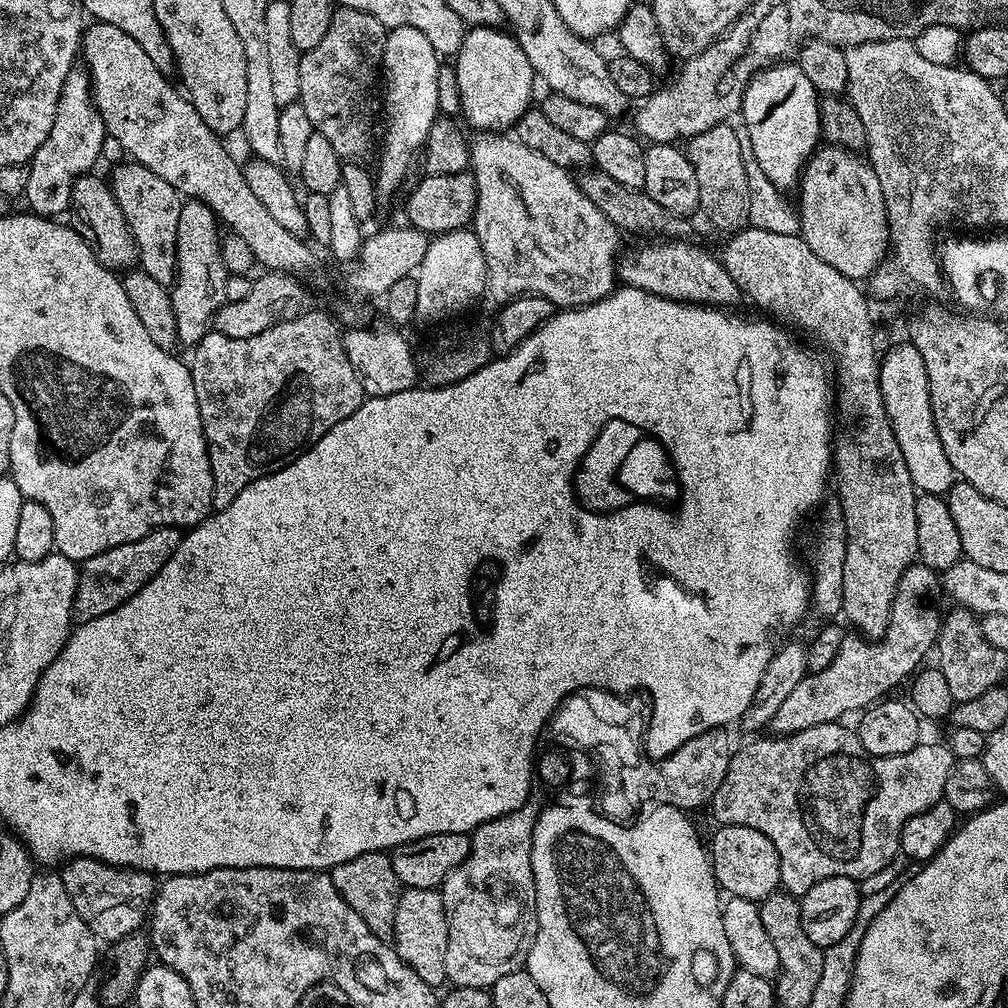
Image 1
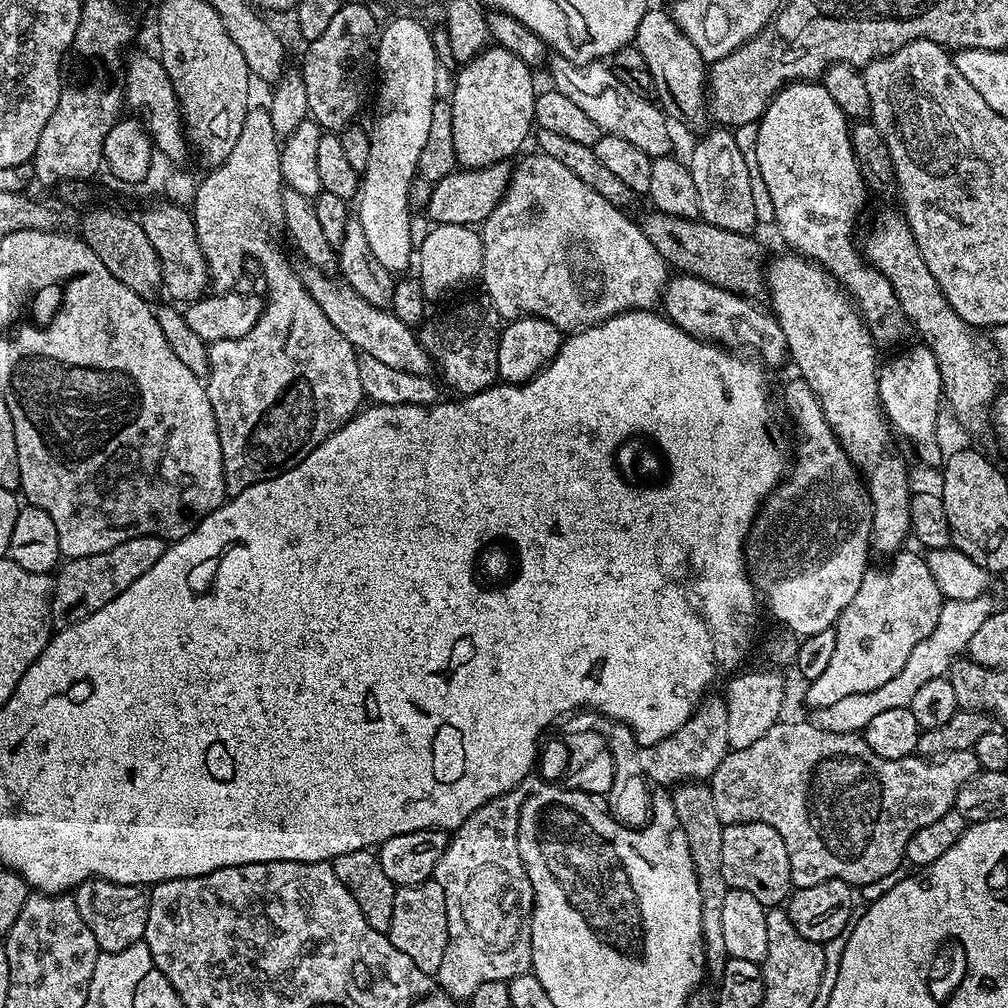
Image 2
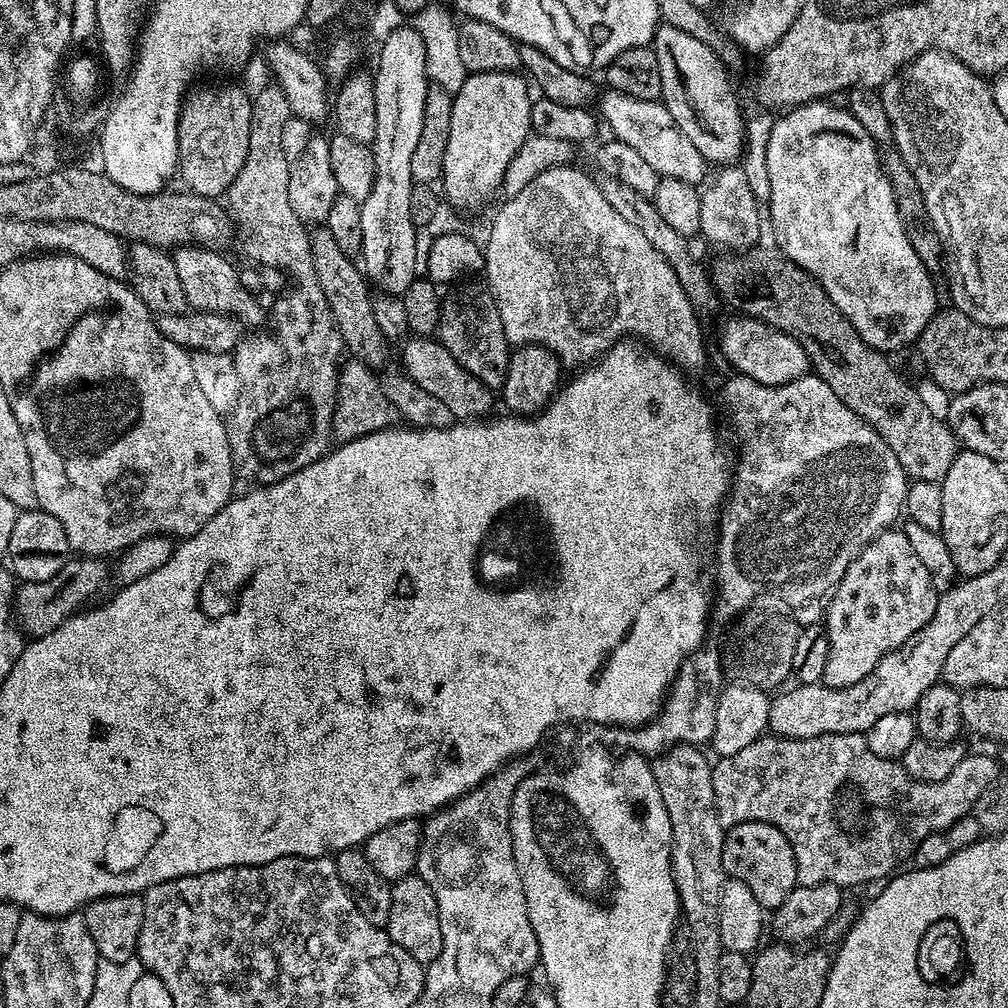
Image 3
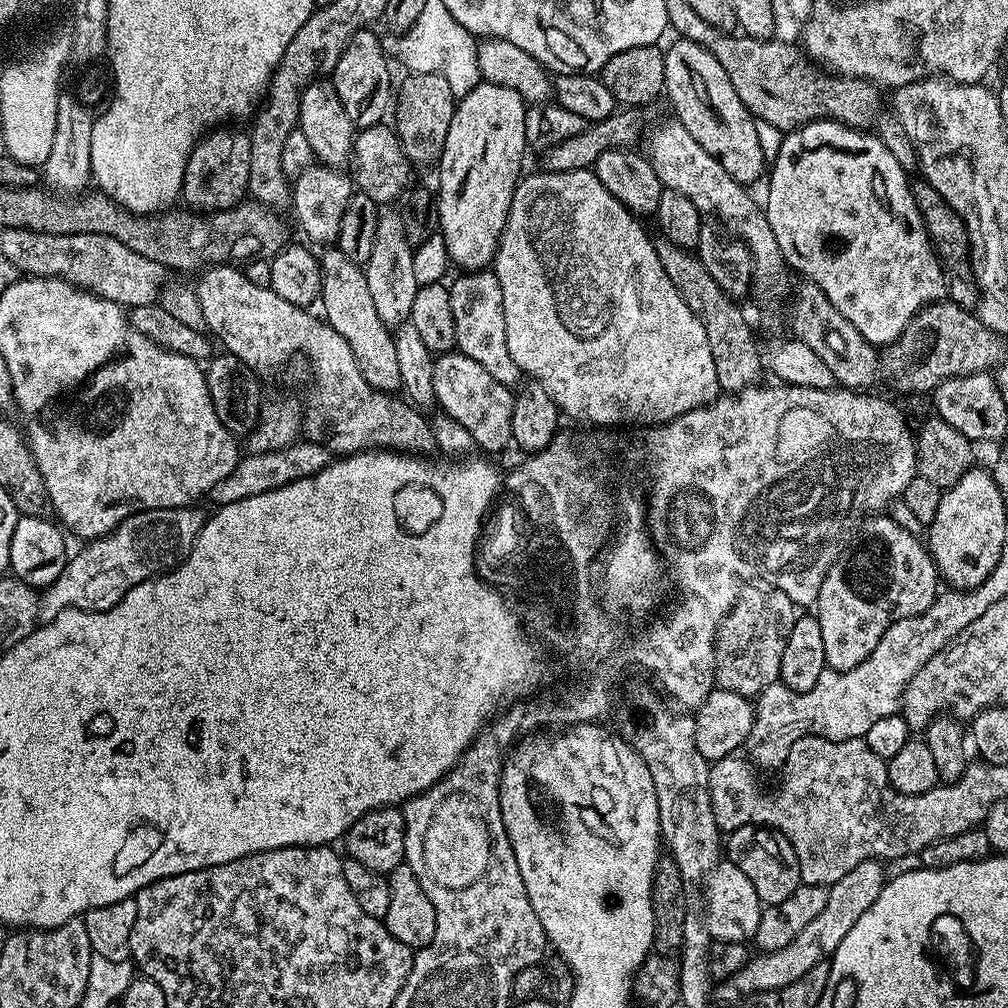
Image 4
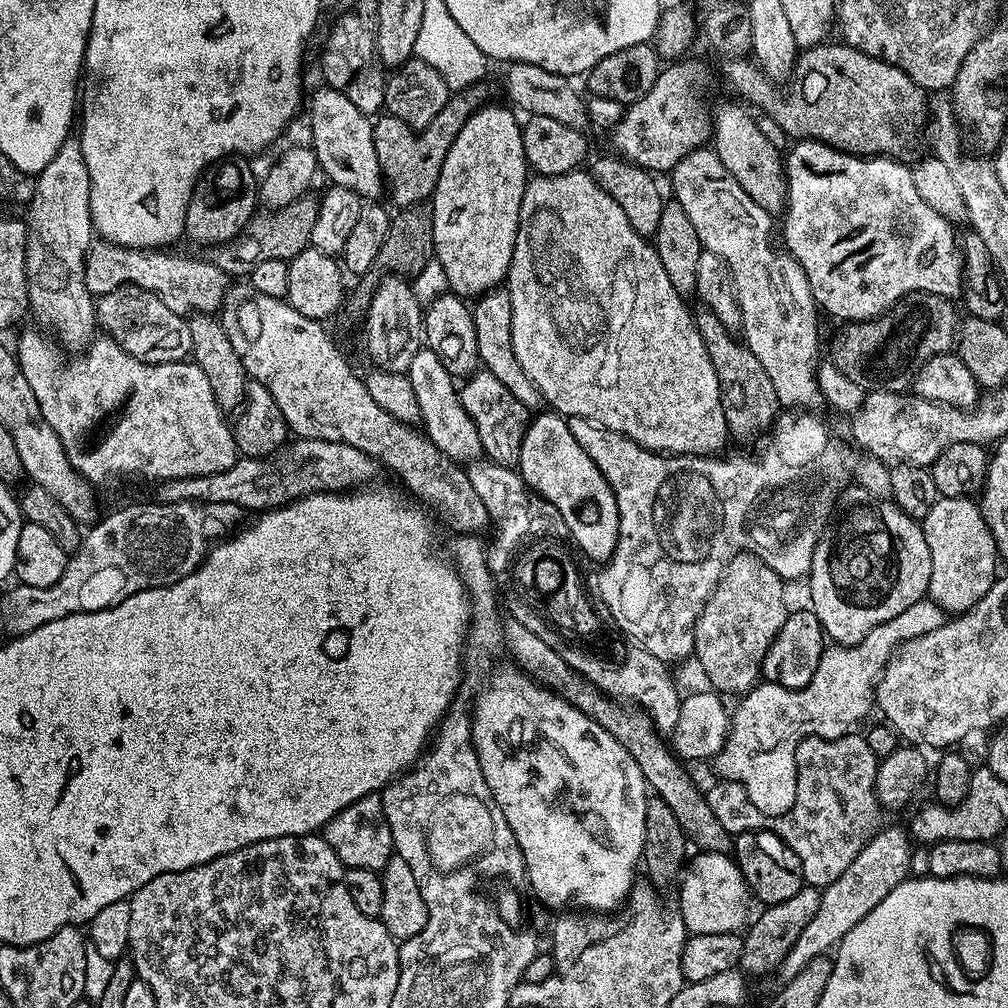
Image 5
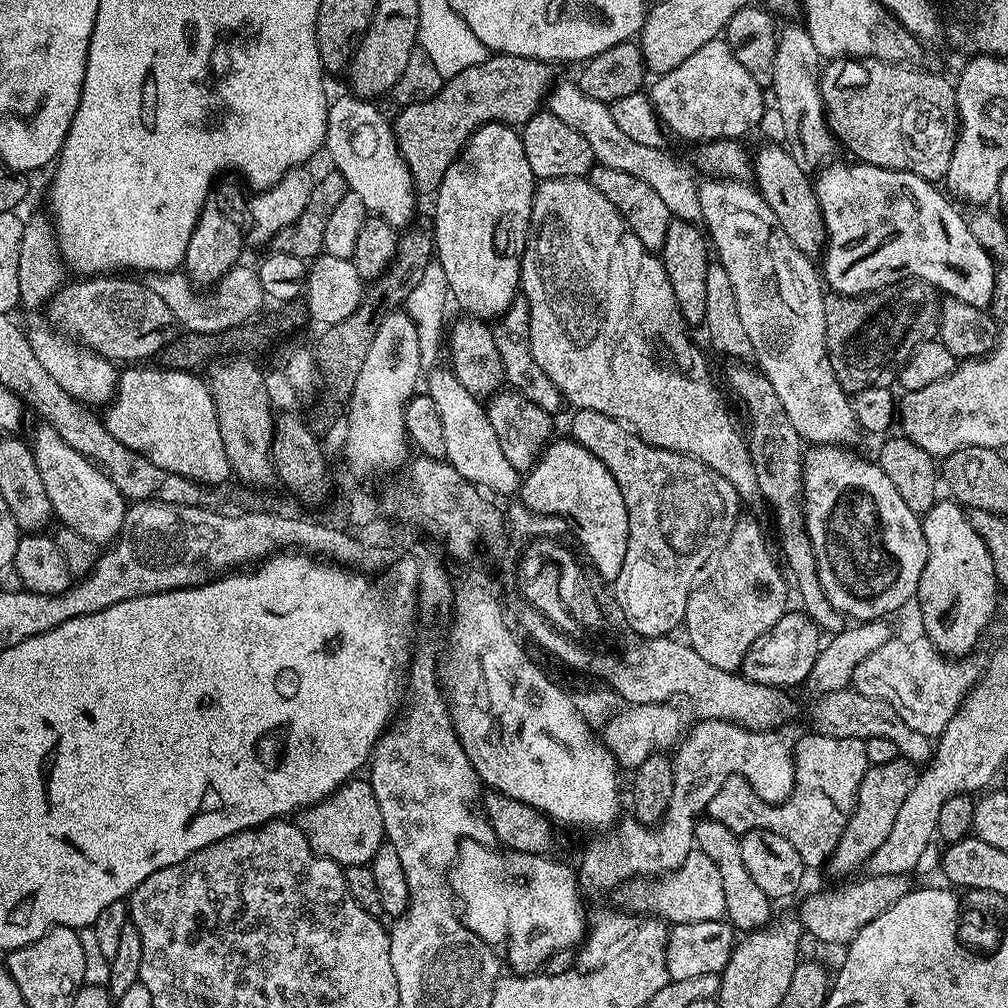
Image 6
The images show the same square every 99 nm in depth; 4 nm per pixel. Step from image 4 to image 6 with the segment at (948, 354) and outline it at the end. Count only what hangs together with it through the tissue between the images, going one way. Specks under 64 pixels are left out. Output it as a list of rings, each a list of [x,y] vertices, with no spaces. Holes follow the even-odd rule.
[[[906,280],[864,296],[829,295],[824,302],[828,361],[845,392],[889,387],[902,357],[917,345],[937,339],[941,303],[941,293],[925,280]]]

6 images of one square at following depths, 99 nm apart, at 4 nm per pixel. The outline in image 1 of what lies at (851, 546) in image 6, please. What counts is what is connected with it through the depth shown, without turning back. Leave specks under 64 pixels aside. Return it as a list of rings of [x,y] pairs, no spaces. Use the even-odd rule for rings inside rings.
[[[923,562],[911,564],[898,582],[892,603],[892,621],[888,623],[882,639],[865,642],[859,635],[845,635],[842,650],[834,654],[834,662],[830,662],[826,670],[804,676],[802,682],[794,686],[790,698],[778,706],[778,714],[774,714],[770,725],[771,731],[778,736],[789,736],[810,730],[810,726],[835,724],[843,721],[843,716],[856,711],[859,713],[885,699],[891,693],[888,691],[898,687],[904,679],[905,683],[925,663],[924,655],[933,651],[940,635],[942,611],[936,605],[936,599],[941,596],[941,577]],[[911,644],[916,645],[912,652],[908,652]]]

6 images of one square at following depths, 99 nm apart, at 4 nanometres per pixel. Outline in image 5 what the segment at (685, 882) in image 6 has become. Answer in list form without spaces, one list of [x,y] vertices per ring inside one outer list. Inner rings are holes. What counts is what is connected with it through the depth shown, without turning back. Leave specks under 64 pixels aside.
[[[728,852],[695,853],[697,856],[687,861],[686,871],[679,881],[680,900],[678,907],[684,924],[691,935],[726,934],[740,932],[749,923],[748,900],[750,893],[742,870]]]

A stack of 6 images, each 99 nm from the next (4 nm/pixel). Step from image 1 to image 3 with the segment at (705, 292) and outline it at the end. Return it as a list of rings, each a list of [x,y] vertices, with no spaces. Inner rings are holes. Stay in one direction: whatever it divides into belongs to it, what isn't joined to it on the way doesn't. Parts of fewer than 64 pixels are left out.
[[[736,314],[733,317],[733,320],[725,322],[720,332],[720,352],[736,367],[733,369],[739,375],[754,378],[754,382],[762,382],[766,386],[789,384],[809,375],[806,350],[790,334],[762,320],[753,320],[751,316]]]

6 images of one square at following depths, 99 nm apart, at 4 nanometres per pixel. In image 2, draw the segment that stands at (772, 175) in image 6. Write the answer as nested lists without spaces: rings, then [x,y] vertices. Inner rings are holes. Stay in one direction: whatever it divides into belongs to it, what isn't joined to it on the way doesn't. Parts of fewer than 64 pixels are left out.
[[[656,6],[649,7],[636,31],[634,46],[646,58],[650,74],[654,78],[654,96],[669,117],[681,120],[692,128],[700,128],[706,120],[706,85],[709,69],[698,54],[698,46],[680,32],[671,11],[664,12]]]

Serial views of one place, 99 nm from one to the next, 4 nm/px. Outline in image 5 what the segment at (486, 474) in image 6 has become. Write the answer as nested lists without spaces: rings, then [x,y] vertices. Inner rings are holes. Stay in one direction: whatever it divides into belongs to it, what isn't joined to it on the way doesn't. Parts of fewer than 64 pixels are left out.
[[[422,346],[414,354],[406,375],[410,378],[410,386],[414,386],[414,398],[418,398],[422,430],[432,439],[434,446],[457,462],[477,459],[484,451],[478,438],[478,426],[474,426],[470,414],[466,414],[460,401],[457,381],[446,370],[446,366],[442,366],[442,358],[438,358],[434,350]]]

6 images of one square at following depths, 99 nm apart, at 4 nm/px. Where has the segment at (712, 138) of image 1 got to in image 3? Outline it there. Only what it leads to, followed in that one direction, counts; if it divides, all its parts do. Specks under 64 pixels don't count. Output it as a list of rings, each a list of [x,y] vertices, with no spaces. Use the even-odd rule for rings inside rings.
[[[717,167],[711,173],[707,183],[703,185],[700,201],[702,202],[702,222],[699,235],[705,236],[714,247],[720,248],[716,250],[744,252],[747,248],[755,248],[761,243],[762,204],[756,200],[754,191],[750,190],[743,167]]]

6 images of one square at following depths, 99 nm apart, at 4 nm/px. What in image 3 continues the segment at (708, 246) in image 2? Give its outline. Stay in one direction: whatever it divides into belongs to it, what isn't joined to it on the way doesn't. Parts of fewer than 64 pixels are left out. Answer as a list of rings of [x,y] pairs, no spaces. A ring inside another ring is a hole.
[[[757,246],[744,252],[720,254],[710,264],[717,297],[737,313],[751,316],[790,334],[806,350],[811,371],[821,376],[842,398],[844,405],[858,414],[894,450],[898,462],[912,480],[939,482],[954,466],[958,451],[955,433],[924,405],[924,400],[892,369],[885,353],[862,342],[850,322],[830,302],[826,290],[805,268],[799,268],[775,246]]]

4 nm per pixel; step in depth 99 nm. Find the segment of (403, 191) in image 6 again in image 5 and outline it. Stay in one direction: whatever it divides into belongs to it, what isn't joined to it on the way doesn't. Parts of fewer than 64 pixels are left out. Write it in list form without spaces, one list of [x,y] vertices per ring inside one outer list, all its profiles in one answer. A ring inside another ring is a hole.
[[[320,86],[320,89],[312,96],[312,105],[308,108],[308,124],[312,127],[312,140],[310,146],[316,152],[316,163],[319,171],[329,176],[332,184],[343,188],[354,190],[361,198],[376,198],[379,192],[383,193],[386,188],[386,181],[380,173],[378,166],[378,150],[374,150],[374,134],[372,133],[373,121],[346,94],[338,94],[338,90],[327,86]]]

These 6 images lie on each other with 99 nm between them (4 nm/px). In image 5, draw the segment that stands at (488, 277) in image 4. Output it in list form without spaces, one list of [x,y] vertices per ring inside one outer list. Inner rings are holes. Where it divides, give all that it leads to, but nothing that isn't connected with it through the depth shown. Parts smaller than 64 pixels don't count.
[[[497,286],[484,293],[471,305],[472,317],[474,318],[474,334],[478,334],[478,352],[480,354],[481,365],[522,402],[529,410],[536,410],[544,404],[544,396],[534,386],[530,374],[522,370],[518,364],[518,358],[514,358],[514,342],[510,334],[510,320],[512,310],[510,308],[510,294],[507,287]]]

